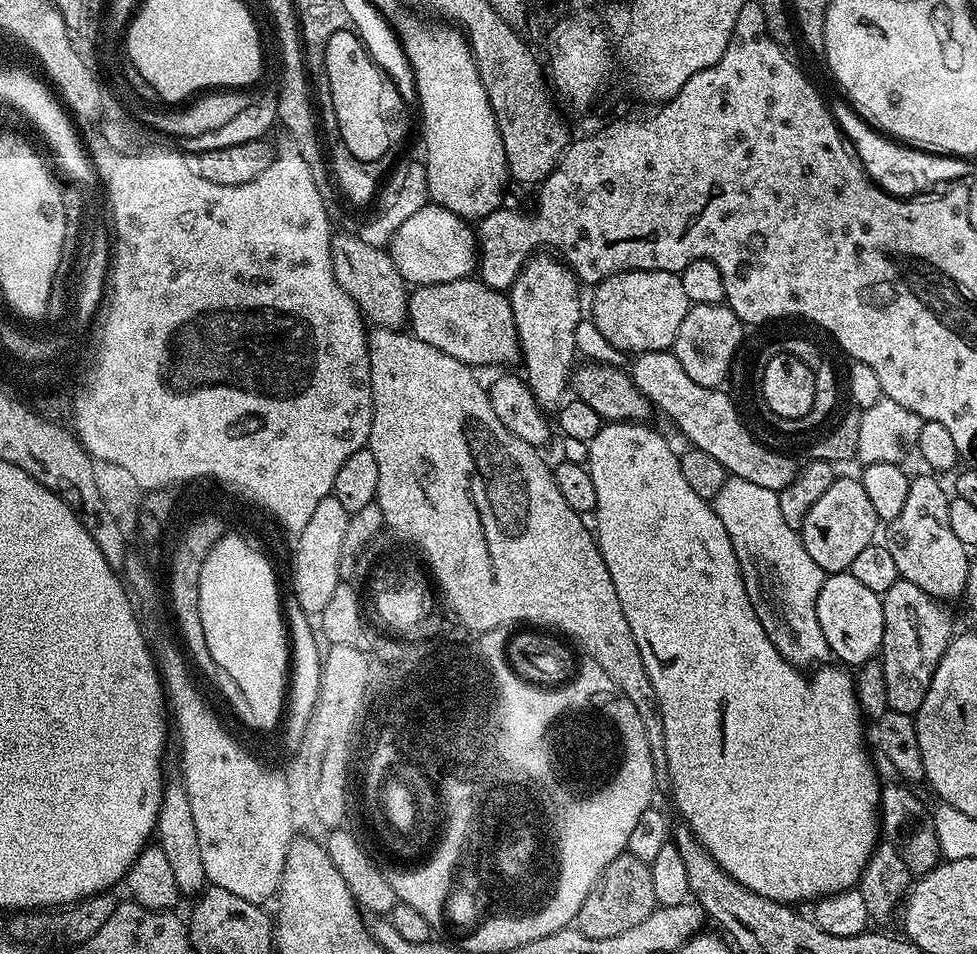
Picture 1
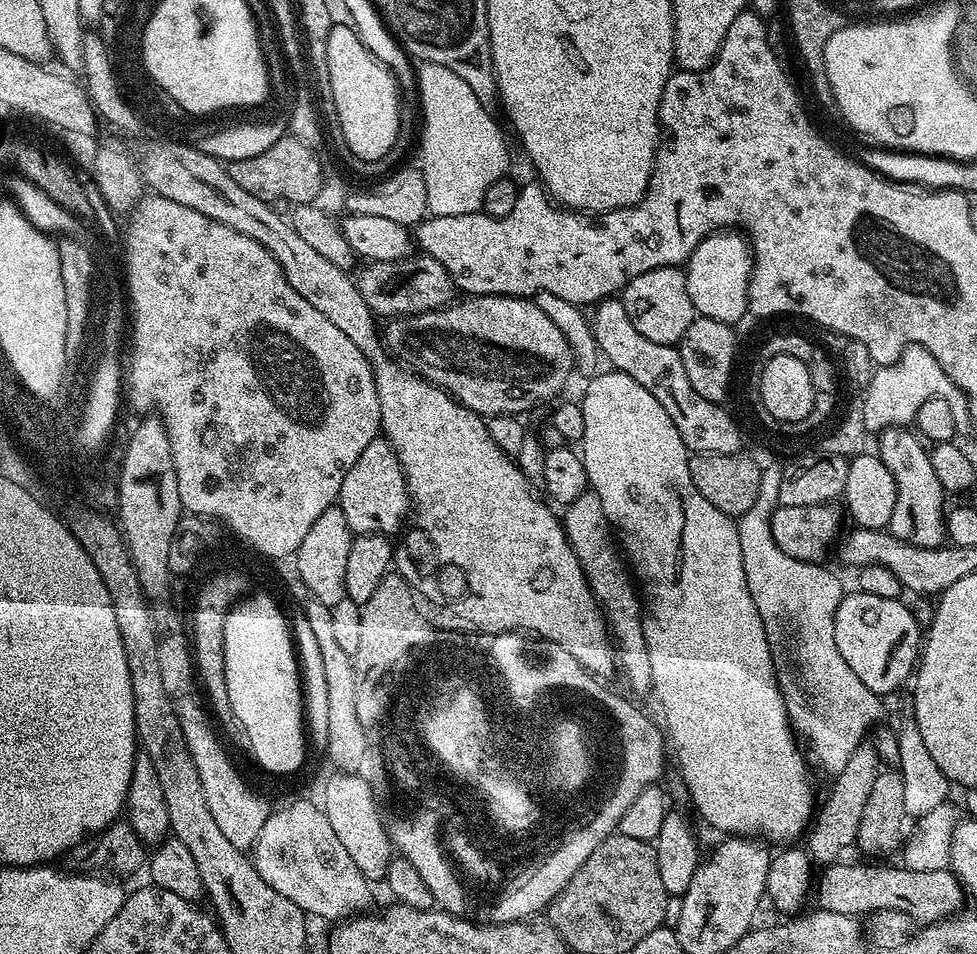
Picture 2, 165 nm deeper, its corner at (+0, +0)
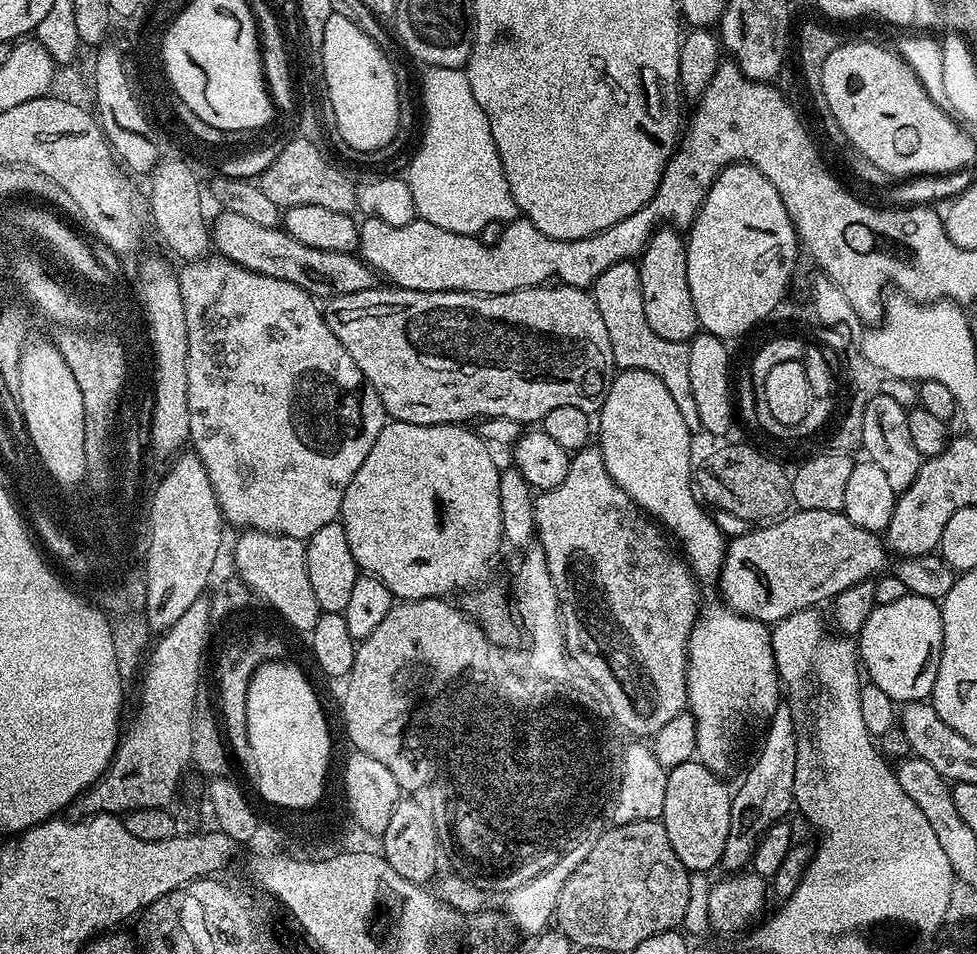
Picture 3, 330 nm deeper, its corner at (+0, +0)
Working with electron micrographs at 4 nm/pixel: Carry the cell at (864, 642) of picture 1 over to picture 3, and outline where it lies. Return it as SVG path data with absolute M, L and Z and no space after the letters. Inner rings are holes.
M909 594L898 598L898 602L873 607L858 633L858 660L874 686L905 705L931 697L943 645L940 604Z

